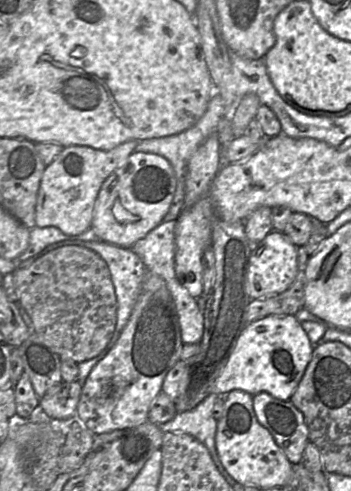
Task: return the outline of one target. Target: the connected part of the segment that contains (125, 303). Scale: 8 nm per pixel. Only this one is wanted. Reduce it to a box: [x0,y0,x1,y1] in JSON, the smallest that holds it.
[17,239,147,386]

